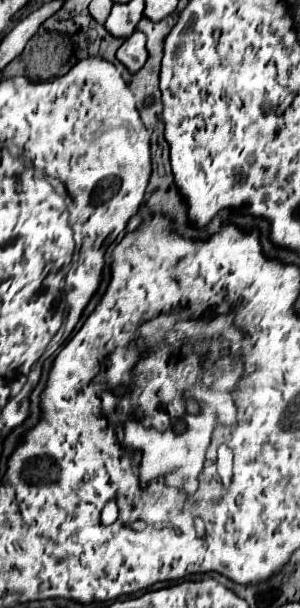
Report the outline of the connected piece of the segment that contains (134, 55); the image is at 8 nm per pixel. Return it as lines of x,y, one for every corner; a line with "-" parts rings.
134,31
134,35
126,37
126,41
122,43
122,47
116,53
118,61
130,71
130,73
138,73
148,57
146,51
146,35
140,31

